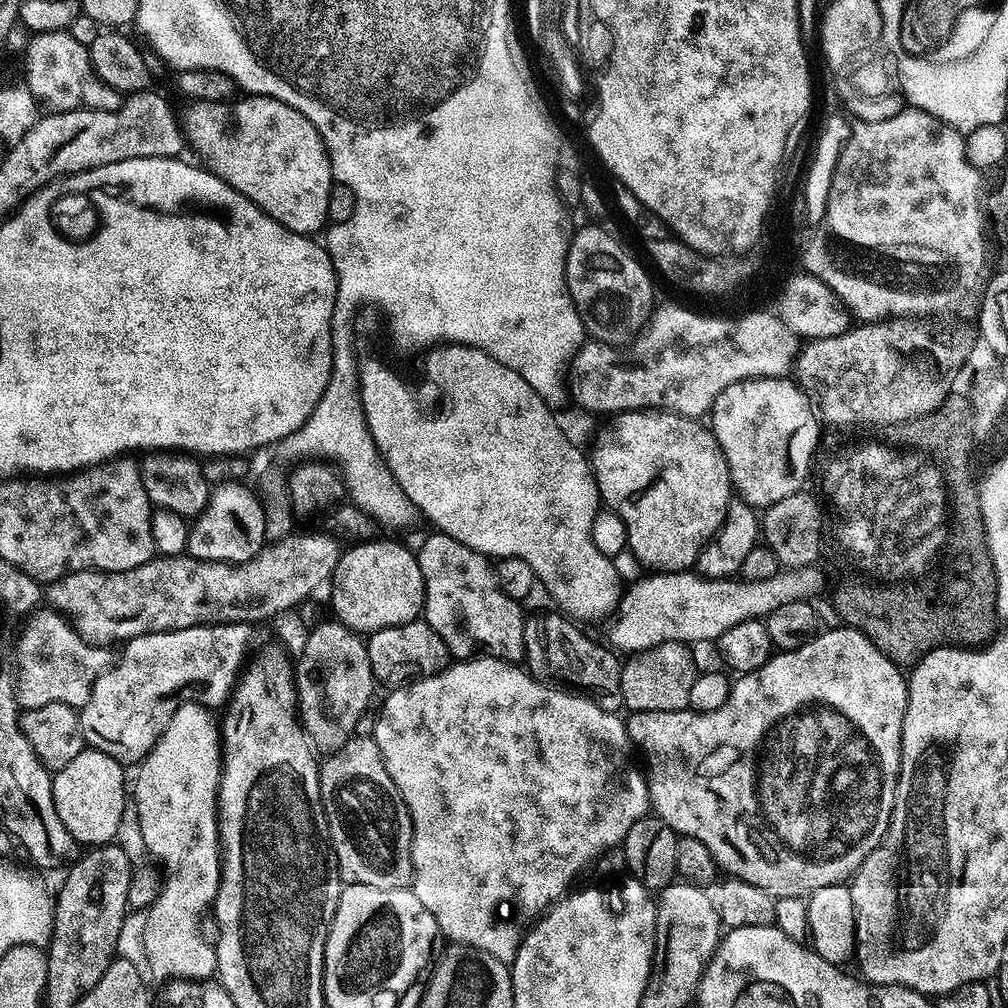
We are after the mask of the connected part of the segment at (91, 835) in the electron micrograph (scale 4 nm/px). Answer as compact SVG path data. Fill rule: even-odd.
M85 747L84 751L78 754L78 758L66 762L66 766L55 769L52 776L54 806L58 810L58 818L62 818L62 826L66 826L66 830L70 830L70 834L75 838L77 845L103 846L111 844L117 839L115 837L116 831L119 830L120 823L124 820L124 800L126 804L124 772L126 772L125 765L119 764L108 754L102 754L98 750L89 747Z

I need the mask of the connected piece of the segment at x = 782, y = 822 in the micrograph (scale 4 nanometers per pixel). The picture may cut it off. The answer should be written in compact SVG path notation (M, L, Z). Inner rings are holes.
M847 626L821 631L801 648L792 652L777 651L761 668L745 672L733 683L722 706L713 712L633 712L627 717L628 739L644 755L643 767L648 782L648 802L651 811L664 820L680 836L698 838L714 858L717 869L729 877L750 882L766 890L766 894L782 898L809 897L826 886L851 881L866 858L882 842L890 826L900 773L900 739L908 701L908 681L905 673L893 664L864 632Z

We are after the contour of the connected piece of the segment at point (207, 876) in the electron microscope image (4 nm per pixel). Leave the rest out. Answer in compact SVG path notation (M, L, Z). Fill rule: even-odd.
M185 702L180 705L180 709L174 714L174 718L170 718L170 722L166 726L166 730L158 738L158 742L147 756L140 761L136 772L136 785L131 785L130 800L136 803L136 824L140 827L140 840L144 843L144 848L152 856L164 862L163 867L166 869L166 879L163 881L163 888L160 896L157 897L151 907L147 909L144 920L144 956L148 959L148 968L154 975L160 979L160 982L167 982L171 979L175 980L207 980L216 976L216 949L211 943L208 944L196 932L198 924L198 916L213 907L216 899L216 890L220 885L220 839L218 837L218 821L216 819L216 795L220 792L220 770L222 767L222 732L212 721L213 713L209 709L203 708L201 704L193 704Z

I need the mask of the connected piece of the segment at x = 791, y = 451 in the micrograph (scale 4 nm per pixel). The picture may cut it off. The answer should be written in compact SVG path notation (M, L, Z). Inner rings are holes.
M788 378L734 382L718 394L710 419L712 433L718 446L722 446L739 499L752 508L763 510L801 491L800 480L808 459L821 447L821 421L809 393L799 383Z

